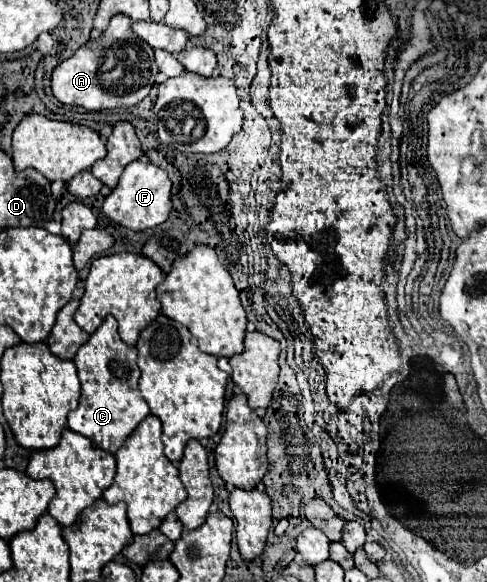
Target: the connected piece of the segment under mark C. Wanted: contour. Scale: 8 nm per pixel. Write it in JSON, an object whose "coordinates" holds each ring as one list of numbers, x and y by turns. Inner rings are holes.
{"coordinates":[[107,317,89,341,83,343,75,355,75,365,81,379,81,399,79,407,69,413,69,427,89,439,109,453,115,453,127,435,149,415,149,405,143,401,137,391,139,367,137,367,137,349,123,343,117,333,117,319]]}

